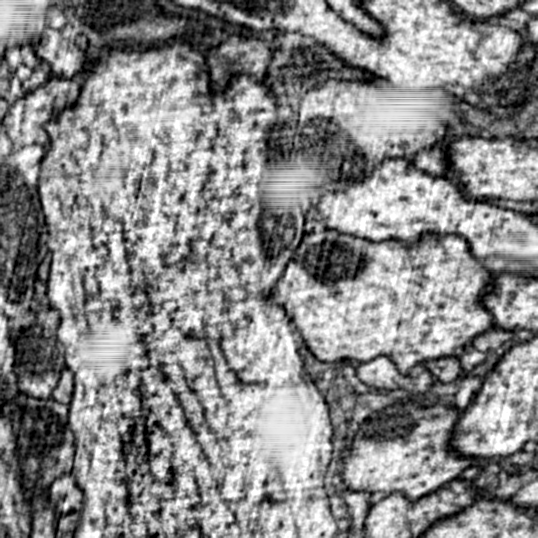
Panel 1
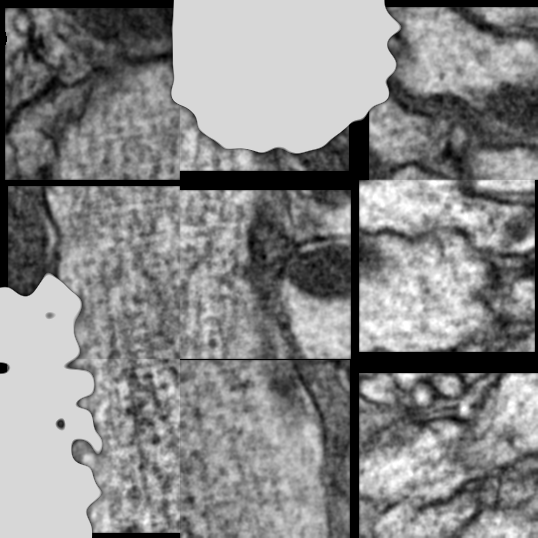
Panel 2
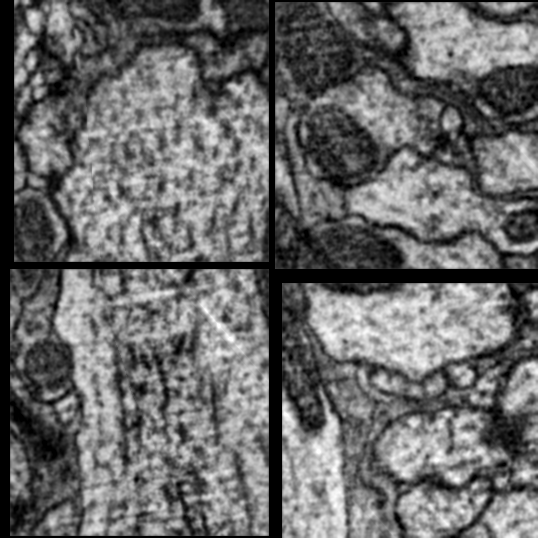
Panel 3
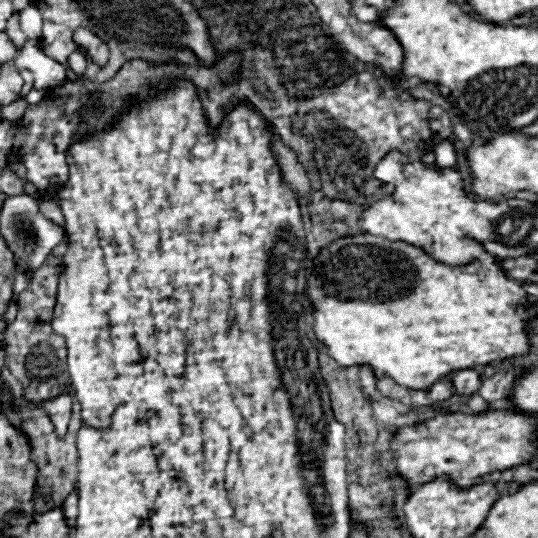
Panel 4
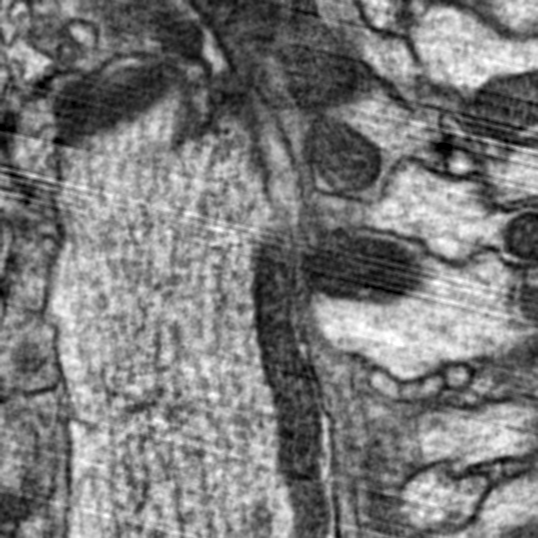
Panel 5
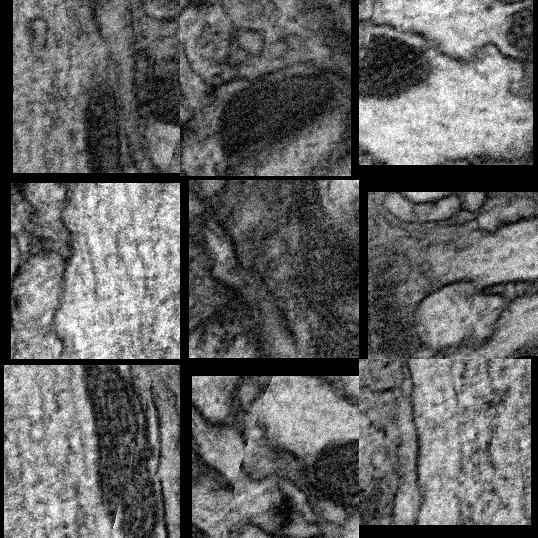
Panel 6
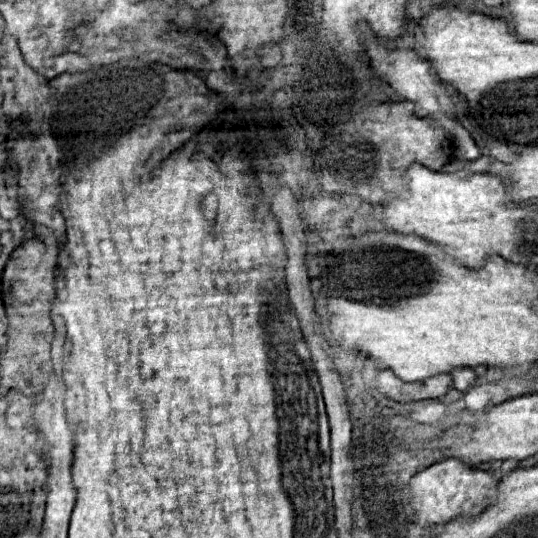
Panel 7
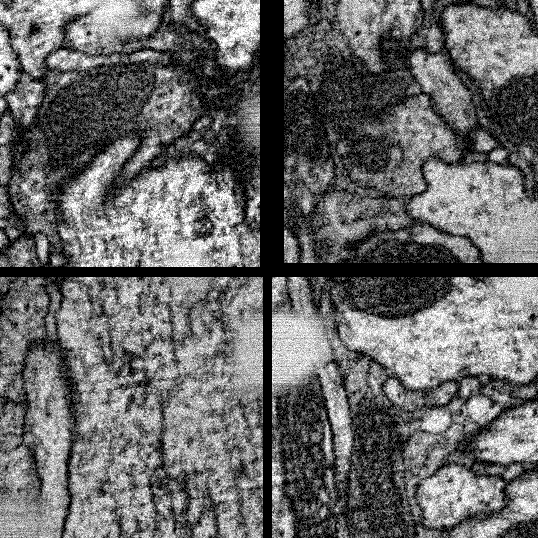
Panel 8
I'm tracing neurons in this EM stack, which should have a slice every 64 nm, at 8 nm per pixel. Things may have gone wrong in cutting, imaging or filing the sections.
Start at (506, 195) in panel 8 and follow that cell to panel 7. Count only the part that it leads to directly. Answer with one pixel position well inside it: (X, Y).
(464, 212)

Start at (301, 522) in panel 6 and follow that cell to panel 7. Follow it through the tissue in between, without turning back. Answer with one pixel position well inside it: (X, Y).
(482, 166)

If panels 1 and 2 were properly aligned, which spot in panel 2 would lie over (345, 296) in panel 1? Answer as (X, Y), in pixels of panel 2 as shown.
(337, 306)

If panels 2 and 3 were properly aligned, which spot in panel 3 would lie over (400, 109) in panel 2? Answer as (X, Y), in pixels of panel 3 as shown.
(392, 92)

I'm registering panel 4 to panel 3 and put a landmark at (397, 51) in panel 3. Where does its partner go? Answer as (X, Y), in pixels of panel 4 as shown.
(384, 53)

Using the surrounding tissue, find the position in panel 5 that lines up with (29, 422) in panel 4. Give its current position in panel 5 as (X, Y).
(18, 414)

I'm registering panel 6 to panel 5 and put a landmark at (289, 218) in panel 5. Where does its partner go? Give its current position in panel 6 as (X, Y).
(118, 43)

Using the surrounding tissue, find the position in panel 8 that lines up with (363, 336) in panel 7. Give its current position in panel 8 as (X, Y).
(366, 343)

